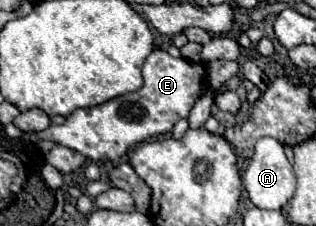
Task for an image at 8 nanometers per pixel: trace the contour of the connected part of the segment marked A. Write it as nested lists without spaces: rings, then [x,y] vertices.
[[[260,138],[256,142],[254,156],[244,172],[244,188],[248,190],[248,196],[254,206],[266,208],[266,210],[280,210],[288,204],[296,190],[296,176],[292,170],[292,164],[288,162],[284,154],[284,146],[276,142],[274,138]]]

